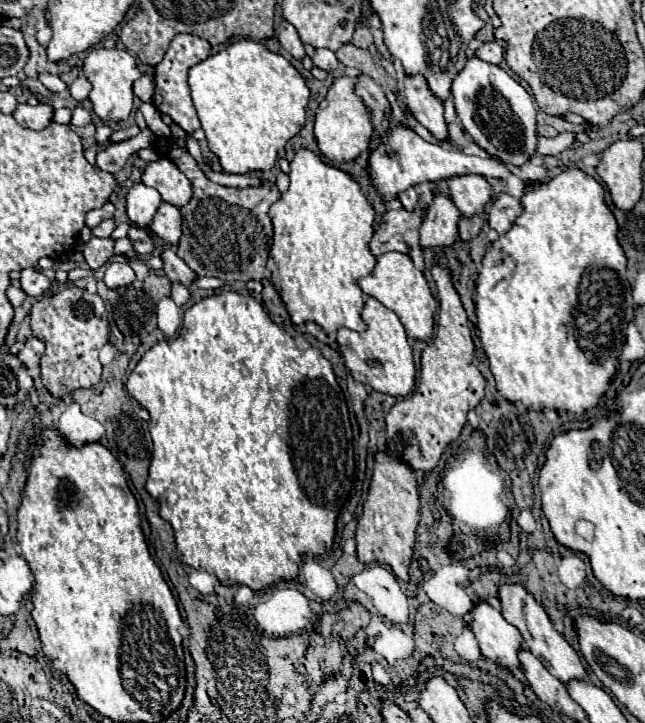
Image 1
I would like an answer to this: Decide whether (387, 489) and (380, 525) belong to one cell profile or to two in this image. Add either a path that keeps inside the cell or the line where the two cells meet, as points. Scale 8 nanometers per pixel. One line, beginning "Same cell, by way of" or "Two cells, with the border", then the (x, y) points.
Same cell, by way of (377, 519)

